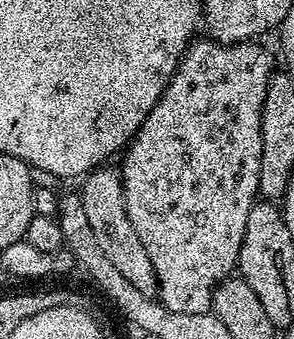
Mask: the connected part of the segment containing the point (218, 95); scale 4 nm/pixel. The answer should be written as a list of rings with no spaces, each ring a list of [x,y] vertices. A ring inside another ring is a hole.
[[[211,37],[202,38],[195,38],[182,54],[178,72],[121,156],[128,221],[132,221],[140,245],[152,257],[158,278],[157,298],[172,313],[209,312],[214,290],[222,280],[235,274],[248,213],[259,198],[260,117],[268,81],[276,71],[273,57],[261,47],[261,42],[218,43]]]

